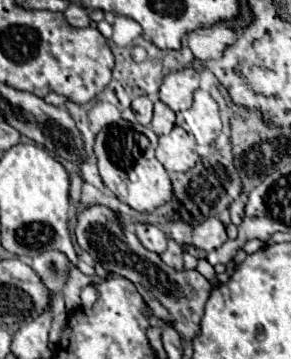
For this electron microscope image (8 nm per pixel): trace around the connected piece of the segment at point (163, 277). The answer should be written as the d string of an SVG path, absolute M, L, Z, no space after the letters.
M92 205L84 209L76 219L74 233L78 245L88 251L96 261L100 261L100 265L108 273L116 273L130 279L142 293L152 313L160 321L172 325L184 341L192 341L200 333L200 319L212 285L198 271L176 271L168 267L154 251L148 251L132 231L126 231L126 227L122 227L122 223L118 221L116 213L104 205Z

